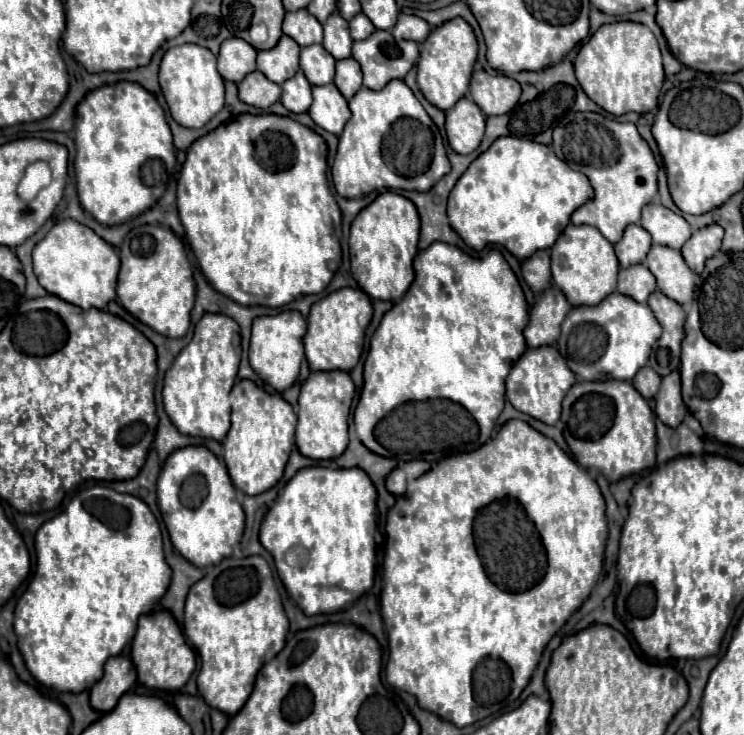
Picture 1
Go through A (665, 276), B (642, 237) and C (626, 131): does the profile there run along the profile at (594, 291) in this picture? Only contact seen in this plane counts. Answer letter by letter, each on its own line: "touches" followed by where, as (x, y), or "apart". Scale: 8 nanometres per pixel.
A: apart
B: touches (615, 256)
C: touches (596, 228)

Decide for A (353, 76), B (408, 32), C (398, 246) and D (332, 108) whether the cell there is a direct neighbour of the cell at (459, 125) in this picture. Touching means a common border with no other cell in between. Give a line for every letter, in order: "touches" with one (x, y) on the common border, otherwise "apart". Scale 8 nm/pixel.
A: apart
B: apart
C: apart
D: apart

